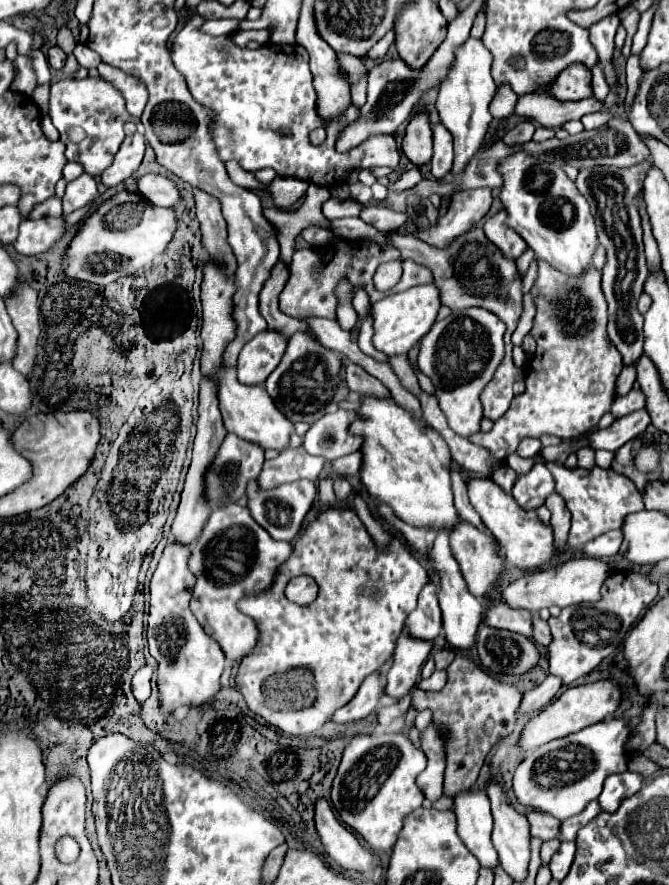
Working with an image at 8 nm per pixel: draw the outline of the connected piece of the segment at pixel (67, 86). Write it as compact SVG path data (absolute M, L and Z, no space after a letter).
M101 77L65 79L50 87L49 115L67 147L67 161L81 163L91 177L99 177L111 163L125 137L123 125L133 121L121 93Z

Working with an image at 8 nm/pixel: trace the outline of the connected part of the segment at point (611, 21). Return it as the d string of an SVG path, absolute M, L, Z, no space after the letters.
M611 15L611 17L605 17L603 21L597 21L589 29L591 43L599 55L599 63L603 67L609 87L617 85L617 73L615 73L615 63L613 63L613 49L615 49L613 39L615 39L617 27L619 27L619 19L617 15Z

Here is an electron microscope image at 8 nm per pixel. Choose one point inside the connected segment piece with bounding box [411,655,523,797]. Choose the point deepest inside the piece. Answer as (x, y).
(476, 710)

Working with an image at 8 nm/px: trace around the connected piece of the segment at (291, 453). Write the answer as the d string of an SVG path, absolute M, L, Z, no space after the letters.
M289 447L279 457L263 463L259 485L263 489L273 489L281 483L299 481L299 479L315 481L323 471L323 465L325 465L323 457L309 455L305 447L297 447L297 449Z

